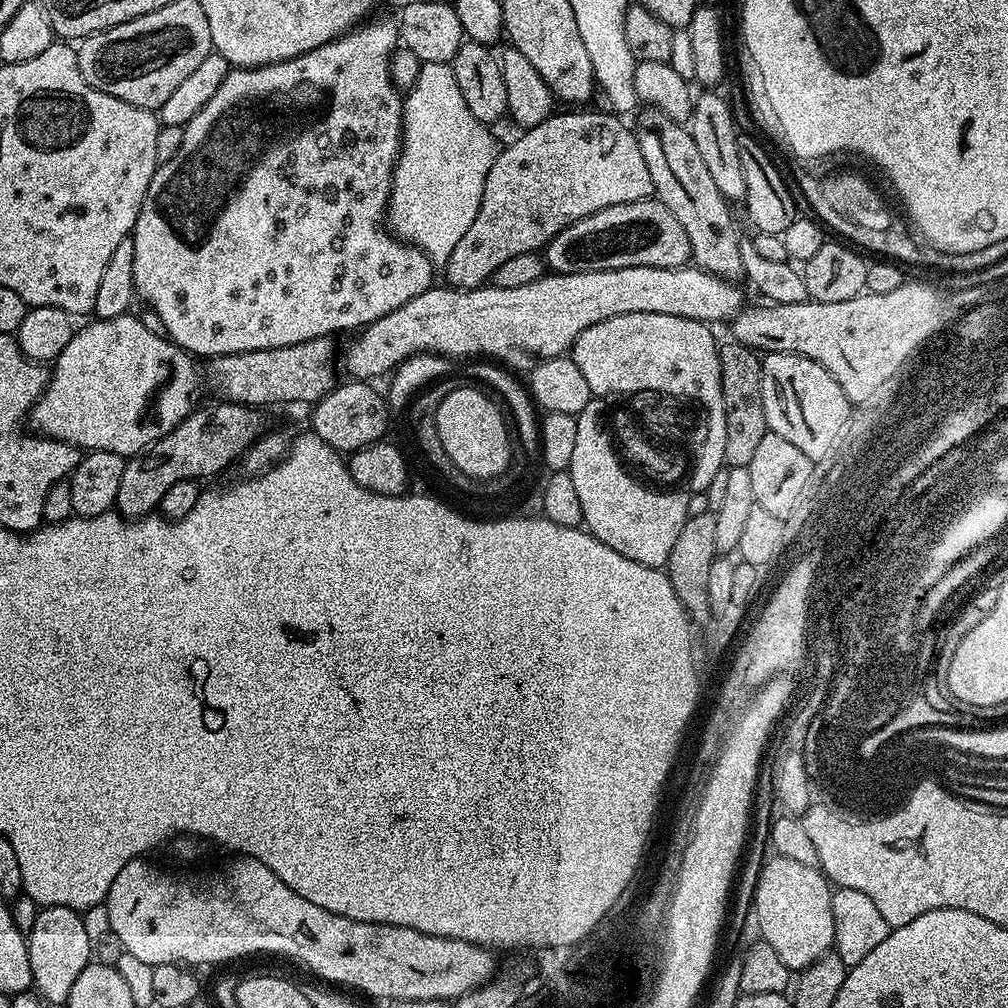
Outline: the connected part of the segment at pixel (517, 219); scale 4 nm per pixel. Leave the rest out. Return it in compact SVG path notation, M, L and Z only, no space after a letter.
M564 110L547 116L533 128L521 131L513 144L501 147L490 174L486 174L486 186L482 190L482 202L470 230L462 234L458 246L442 265L448 275L447 283L457 290L483 288L495 277L496 271L510 258L527 252L540 252L562 230L574 222L602 210L606 206L618 206L626 202L647 200L653 195L650 170L646 170L646 158L642 158L635 131L623 124L621 117L588 110Z

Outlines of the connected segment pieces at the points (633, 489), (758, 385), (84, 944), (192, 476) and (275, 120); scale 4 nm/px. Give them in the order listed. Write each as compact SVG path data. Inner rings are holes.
M593 398L576 417L578 435L574 442L574 454L570 458L570 466L566 471L574 478L574 486L578 498L582 501L583 527L592 533L598 542L610 546L610 550L618 550L622 558L630 558L630 562L638 562L647 568L663 569L670 558L670 550L674 550L674 542L682 531L682 526L688 520L688 496L678 490L654 490L643 488L629 469L616 468L621 457L614 447L613 437L609 429L604 429L604 404L600 398Z
M731 338L720 349L720 377L722 378L722 406L726 410L726 458L728 468L747 468L754 458L756 447L770 431L766 410L762 406L762 360L755 348L747 348Z
M66 906L40 908L33 928L26 934L32 988L40 999L49 1005L67 1005L70 986L74 986L78 974L82 974L82 970L93 959L94 940L88 936L83 920L83 915L75 908Z
M216 402L209 408L197 407L170 434L131 457L122 470L115 511L125 518L143 518L155 513L162 494L183 480L199 481L200 476L216 476L231 460L236 461L264 435L263 411L246 404Z
M372 18L367 22L361 23L353 28L352 31L345 32L344 35L336 40L330 41L329 44L318 46L298 58L290 58L286 62L278 62L277 64L267 64L261 68L233 67L229 71L228 77L222 82L222 86L218 88L218 94L214 94L214 98L210 98L210 102L206 102L206 106L202 106L202 110L198 110L198 114L194 114L194 118L190 118L190 122L183 125L184 137L182 138L182 146L178 146L178 154L174 154L174 158L163 161L157 167L154 178L150 182L150 190L146 190L146 198L142 202L142 210L138 214L136 224L132 227L131 238L134 242L133 282L136 287L137 297L141 301L144 299L146 302L144 304L149 309L155 311L159 318L162 318L162 323L167 330L167 339L178 345L179 348L183 348L185 352L193 357L201 358L200 356L204 356L203 358L211 358L213 356L229 356L239 352L253 352L254 350L289 348L298 342L310 342L314 338L322 338L323 336L335 337L337 335L336 332L344 332L347 328L360 330L363 329L364 325L372 324L378 318L390 314L390 310L398 310L398 306L406 306L406 302L410 302L410 298L418 298L418 294L422 294L426 289L433 287L432 271L434 271L434 265L428 259L428 255L424 253L423 248L416 248L413 244L406 244L403 240L396 239L391 231L385 230L388 199L392 189L392 171L396 168L396 158L400 154L402 143L404 102L402 92L399 92L392 85L392 51L395 50L396 44L398 48L397 25L393 21L391 24L388 20L376 19Z

